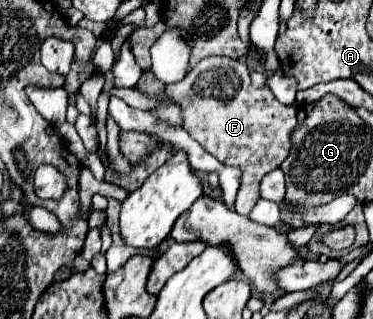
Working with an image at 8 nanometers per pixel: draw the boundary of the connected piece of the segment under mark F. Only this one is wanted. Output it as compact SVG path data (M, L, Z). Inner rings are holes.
M225 56L203 58L203 62L199 62L181 82L165 86L165 96L167 96L167 100L179 104L183 128L189 132L191 138L195 138L209 154L219 158L221 164L241 168L243 180L241 180L241 188L239 188L239 194L235 200L235 212L249 214L253 210L253 206L257 204L257 200L261 198L259 196L261 178L267 172L279 168L281 162L287 158L287 152L291 150L291 132L297 124L297 108L281 104L273 96L269 86L255 88L249 82L247 66L241 64L239 60L231 60Z

